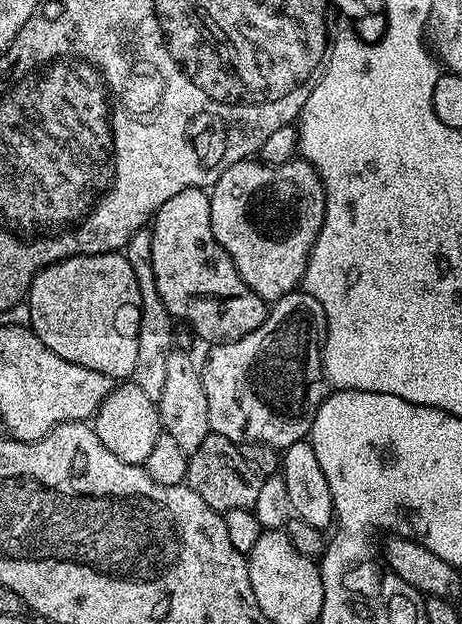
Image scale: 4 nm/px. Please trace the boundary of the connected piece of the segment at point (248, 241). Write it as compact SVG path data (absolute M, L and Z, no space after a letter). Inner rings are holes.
M258 159L238 161L209 190L212 235L232 259L240 279L267 303L301 286L302 276L326 214L326 193L307 161L265 165Z

